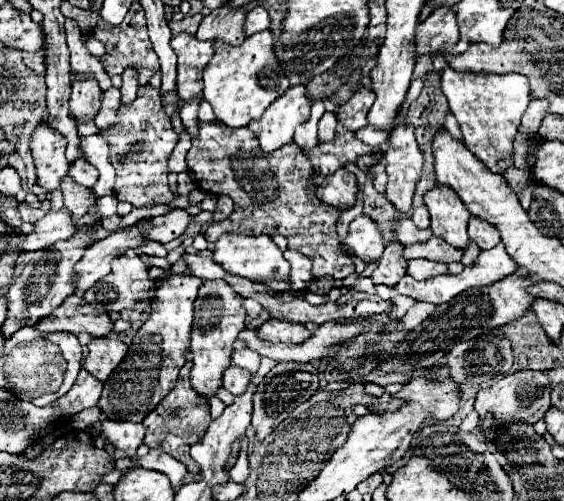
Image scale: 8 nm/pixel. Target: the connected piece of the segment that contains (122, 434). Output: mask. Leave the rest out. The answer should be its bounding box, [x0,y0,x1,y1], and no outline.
[101,421,145,457]

